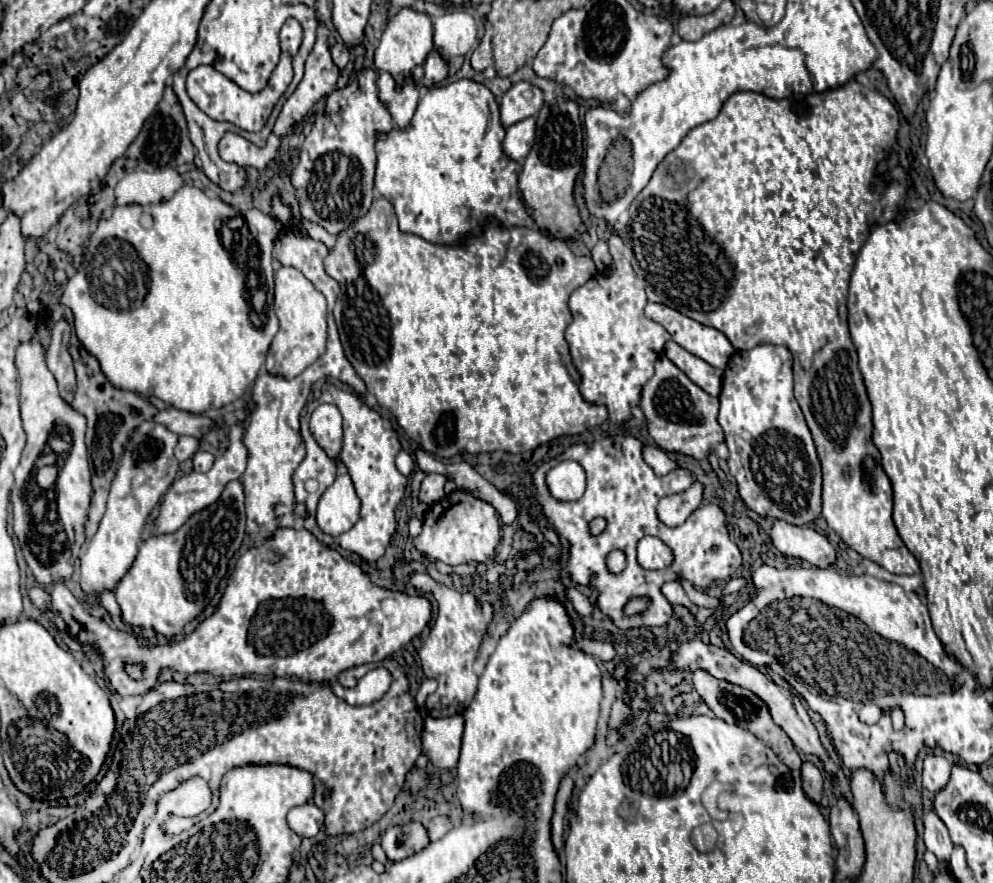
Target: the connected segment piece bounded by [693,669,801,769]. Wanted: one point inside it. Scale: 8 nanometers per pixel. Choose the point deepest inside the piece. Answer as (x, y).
(732, 703)

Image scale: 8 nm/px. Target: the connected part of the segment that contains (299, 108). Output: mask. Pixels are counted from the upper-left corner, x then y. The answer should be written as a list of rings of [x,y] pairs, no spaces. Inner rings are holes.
[[[321,23],[319,29],[317,29],[317,43],[315,43],[313,51],[309,53],[309,57],[307,57],[307,61],[305,61],[305,77],[303,77],[303,81],[297,85],[295,93],[285,101],[281,113],[279,113],[277,121],[275,121],[273,133],[275,133],[277,137],[285,137],[285,135],[293,133],[295,127],[299,127],[299,125],[303,123],[305,115],[313,109],[313,105],[315,105],[317,101],[325,99],[325,97],[335,89],[335,83],[337,83],[337,79],[339,79],[339,69],[337,69],[337,65],[335,65],[333,59],[331,59],[329,41],[331,41],[331,31]]]

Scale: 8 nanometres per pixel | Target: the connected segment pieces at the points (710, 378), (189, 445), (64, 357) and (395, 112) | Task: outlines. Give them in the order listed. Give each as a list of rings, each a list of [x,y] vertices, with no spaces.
[[[667,341],[665,343],[665,355],[695,383],[699,385],[703,391],[707,391],[709,395],[717,397],[721,391],[721,379],[723,379],[723,371],[717,367],[711,367],[709,363],[705,363],[703,359],[691,355],[689,351],[685,351],[681,345],[677,345],[675,341]]]
[[[179,437],[179,443],[175,447],[175,457],[177,461],[185,461],[185,459],[191,459],[197,451],[199,451],[201,443],[199,439],[195,437]]]
[[[67,321],[51,323],[51,345],[47,349],[47,367],[57,379],[59,395],[65,403],[73,401],[75,393],[75,369],[69,357],[71,325]]]
[[[381,73],[377,79],[379,101],[391,113],[399,129],[407,129],[419,101],[419,89],[413,83],[405,83],[401,91],[395,91],[395,81],[389,73]]]

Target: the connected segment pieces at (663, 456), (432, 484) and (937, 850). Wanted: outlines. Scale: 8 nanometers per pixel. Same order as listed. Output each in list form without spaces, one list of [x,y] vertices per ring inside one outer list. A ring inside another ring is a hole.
[[[645,447],[643,449],[643,457],[645,457],[647,464],[651,465],[655,474],[659,477],[668,474],[673,469],[677,469],[677,463],[671,461],[666,452],[657,449],[657,447]]]
[[[437,473],[427,475],[419,487],[419,501],[427,505],[435,505],[443,497],[443,485],[445,485],[443,475],[437,475]]]
[[[927,811],[925,817],[923,817],[923,841],[925,841],[925,847],[929,851],[933,851],[937,855],[937,859],[949,859],[951,851],[953,851],[953,843],[949,839],[949,833],[947,833],[947,827],[945,823],[937,817],[935,811]]]

